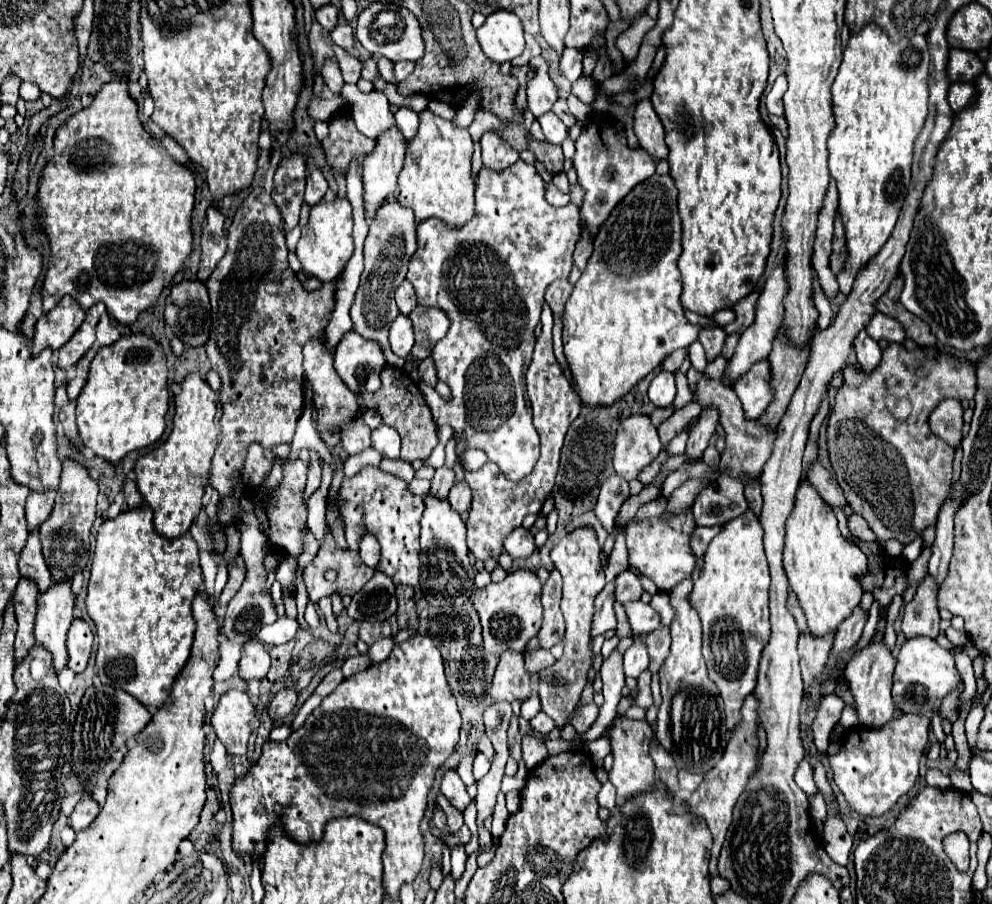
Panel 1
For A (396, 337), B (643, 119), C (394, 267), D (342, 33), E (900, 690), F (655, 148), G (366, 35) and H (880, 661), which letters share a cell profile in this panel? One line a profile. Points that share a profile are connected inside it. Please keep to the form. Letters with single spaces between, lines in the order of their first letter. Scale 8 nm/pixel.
A
B F
C
D
E
G
H

